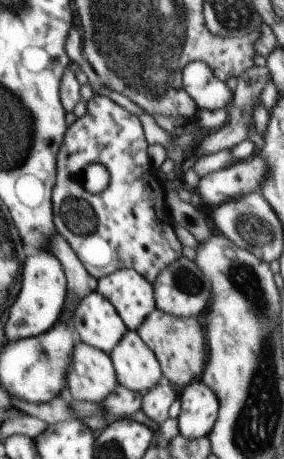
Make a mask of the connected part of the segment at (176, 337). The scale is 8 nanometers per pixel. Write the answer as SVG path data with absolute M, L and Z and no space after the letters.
M155 309L139 325L136 333L153 351L161 367L161 373L177 390L185 388L191 381L198 380L204 371L206 356L206 335L201 318L175 317Z

